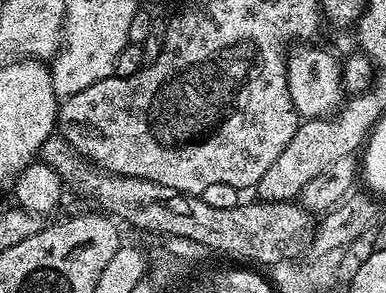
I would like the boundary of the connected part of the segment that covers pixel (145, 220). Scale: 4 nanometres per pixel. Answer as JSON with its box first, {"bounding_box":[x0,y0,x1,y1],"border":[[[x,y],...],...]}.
{"bounding_box":[39,131,314,267],"border":[[[54,131],[46,139],[46,143],[40,148],[39,160],[48,165],[58,174],[69,190],[72,189],[80,197],[93,201],[97,210],[103,211],[107,216],[117,222],[125,221],[136,229],[145,229],[148,233],[160,233],[164,237],[181,236],[194,239],[197,243],[204,243],[212,249],[213,254],[224,257],[233,257],[236,263],[252,263],[257,261],[260,265],[271,267],[280,264],[281,261],[291,261],[299,258],[304,248],[308,249],[313,244],[314,217],[303,205],[295,200],[291,201],[261,201],[253,200],[253,205],[241,203],[234,207],[210,207],[199,195],[174,191],[174,187],[166,187],[162,183],[150,183],[150,179],[134,179],[123,177],[117,173],[110,173],[100,168],[94,162],[83,157],[59,131]]]}

